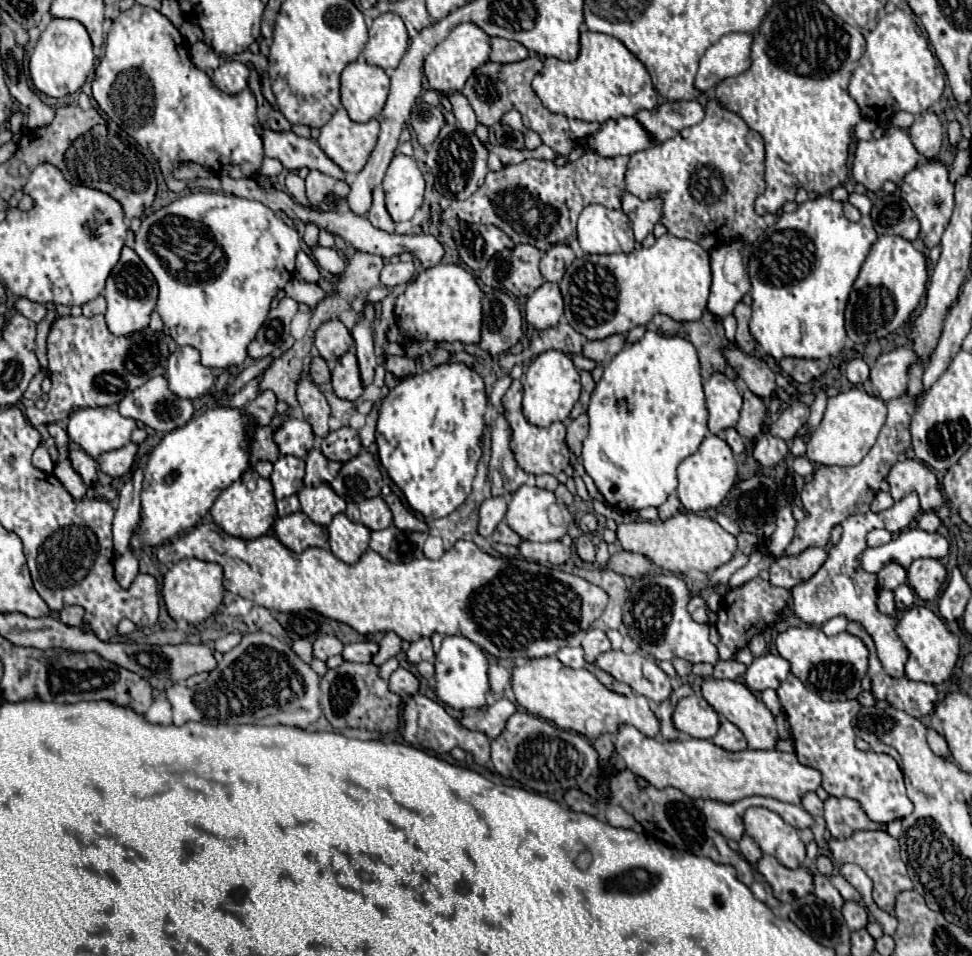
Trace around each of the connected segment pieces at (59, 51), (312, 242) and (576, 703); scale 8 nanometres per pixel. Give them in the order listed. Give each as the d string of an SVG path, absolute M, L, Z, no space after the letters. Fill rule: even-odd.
M51 18L47 28L41 32L31 58L29 58L29 72L35 88L47 96L61 98L81 90L87 76L95 70L95 56L93 44L87 36L87 30L77 20L63 20Z
M307 224L303 232L303 240L309 248L317 248L319 246L319 228L315 224Z
M555 656L531 658L527 664L515 666L511 686L513 686L515 700L527 712L545 718L563 730L575 730L589 740L605 732L615 734L619 724L631 724L647 736L655 736L659 732L659 722L651 712L645 696L639 694L623 696L611 692L589 670L567 668Z

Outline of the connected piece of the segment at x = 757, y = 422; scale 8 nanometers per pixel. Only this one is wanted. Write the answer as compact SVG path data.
M745 390L743 392L743 408L741 408L741 418L737 422L737 432L743 438L755 438L761 432L765 420L765 404L759 396L753 392Z

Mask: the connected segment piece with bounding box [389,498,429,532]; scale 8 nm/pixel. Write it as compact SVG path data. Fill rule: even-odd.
M395 498L391 502L391 512L393 512L393 524L399 528L399 530L413 530L413 532L427 532L427 524L423 520L419 520L413 512L407 510L407 506Z

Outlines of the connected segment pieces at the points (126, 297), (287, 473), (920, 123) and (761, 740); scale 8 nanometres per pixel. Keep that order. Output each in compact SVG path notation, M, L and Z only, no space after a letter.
M127 246L121 252L121 260L111 270L111 276L107 278L105 298L107 298L105 320L111 334L127 336L149 326L149 316L157 302L157 282L153 274L147 270L147 266L141 262L141 258Z
M281 456L273 464L273 474L271 474L275 498L281 500L297 494L303 488L303 476L305 476L305 460L297 456Z
M923 112L911 124L909 136L911 136L911 142L917 148L917 152L923 158L933 160L941 148L941 142L943 142L943 124L937 118L937 114Z
M707 678L703 682L703 688L701 688L701 694L703 698L715 708L717 714L725 716L731 724L735 724L749 748L755 748L755 750L773 750L779 742L779 734L777 734L777 726L775 726L775 720L773 720L773 714L767 710L767 706L763 702L759 702L751 690L741 684L741 682L735 682L735 680L715 680L715 678Z

